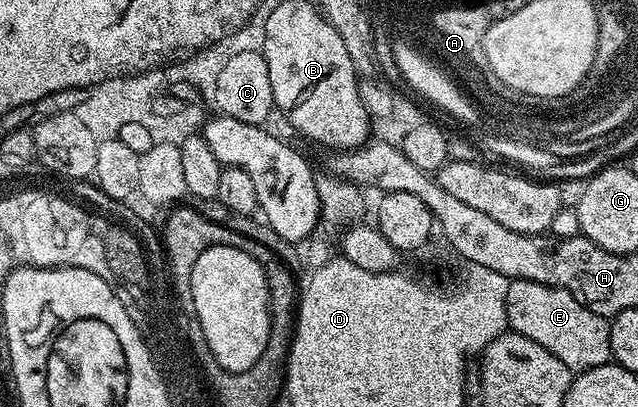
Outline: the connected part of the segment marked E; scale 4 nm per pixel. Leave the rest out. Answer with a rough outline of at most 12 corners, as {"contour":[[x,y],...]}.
{"contour":[[512,279],[508,328],[573,373],[612,360],[610,322],[568,290]]}

